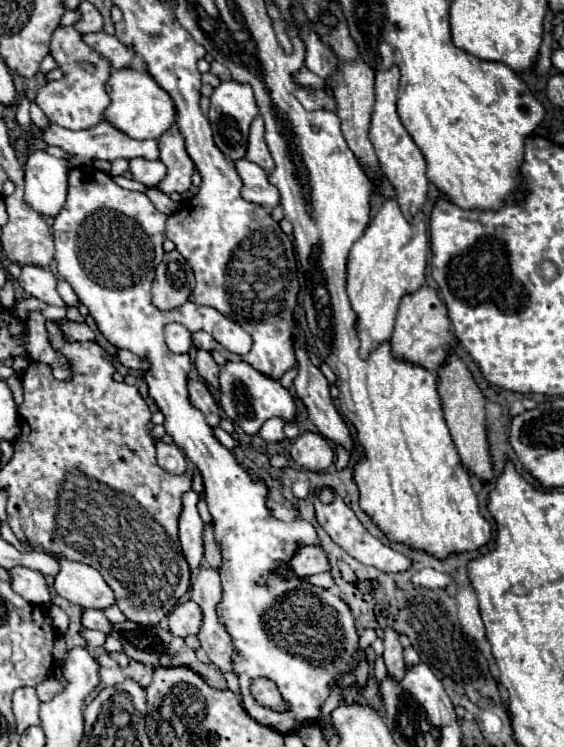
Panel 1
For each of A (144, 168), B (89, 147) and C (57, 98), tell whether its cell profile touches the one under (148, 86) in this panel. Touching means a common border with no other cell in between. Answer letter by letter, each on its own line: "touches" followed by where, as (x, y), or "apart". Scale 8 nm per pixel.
A: apart
B: touches (125, 133)
C: touches (108, 95)

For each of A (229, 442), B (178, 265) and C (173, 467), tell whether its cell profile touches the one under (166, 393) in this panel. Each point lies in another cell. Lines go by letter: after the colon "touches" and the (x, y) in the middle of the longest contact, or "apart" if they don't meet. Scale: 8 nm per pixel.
A: touches (218, 440)
B: touches (150, 292)
C: touches (182, 450)

